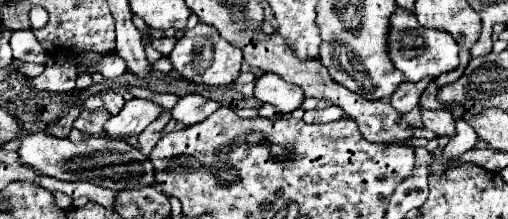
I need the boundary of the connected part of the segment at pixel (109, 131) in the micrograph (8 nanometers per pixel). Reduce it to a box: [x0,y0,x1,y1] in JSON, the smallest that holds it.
[102,100,162,140]

